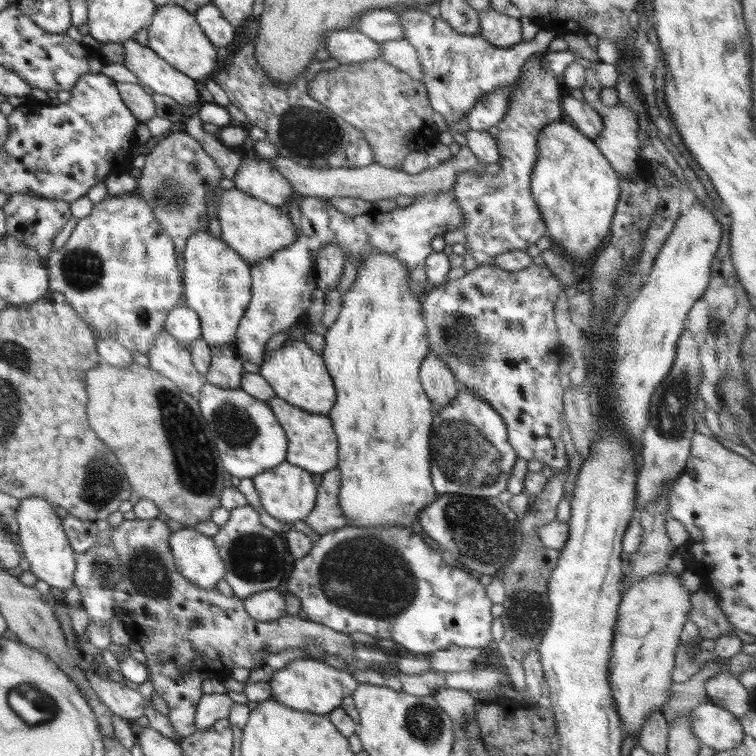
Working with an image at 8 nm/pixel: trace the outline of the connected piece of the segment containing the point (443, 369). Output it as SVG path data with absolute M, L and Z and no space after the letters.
M428 354L419 370L424 393L434 408L443 408L456 398L456 382L453 372L435 354Z

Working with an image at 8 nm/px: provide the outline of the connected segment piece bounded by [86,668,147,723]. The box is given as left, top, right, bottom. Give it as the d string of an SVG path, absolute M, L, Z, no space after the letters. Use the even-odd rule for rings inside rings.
M88 668L86 676L90 680L91 687L95 689L100 700L118 716L135 723L140 716L145 715L147 700L138 692L136 686L124 686L112 680L102 680L94 676L94 672Z

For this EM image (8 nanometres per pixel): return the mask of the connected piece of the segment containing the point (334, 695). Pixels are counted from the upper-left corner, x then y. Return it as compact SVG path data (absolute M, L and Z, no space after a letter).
M294 660L282 670L277 670L268 681L271 686L271 698L294 710L308 711L314 714L328 714L341 706L346 696L356 690L359 682L346 670L338 670L319 660Z

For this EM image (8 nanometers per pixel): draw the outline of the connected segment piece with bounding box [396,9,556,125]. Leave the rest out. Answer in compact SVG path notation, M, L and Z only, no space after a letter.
M396 9L396 13L404 27L404 39L416 49L431 108L442 114L448 125L466 117L485 94L517 80L526 59L535 52L543 52L556 37L552 30L539 30L530 41L522 40L510 48L498 48L480 34L456 32L444 19L432 17L427 12Z

